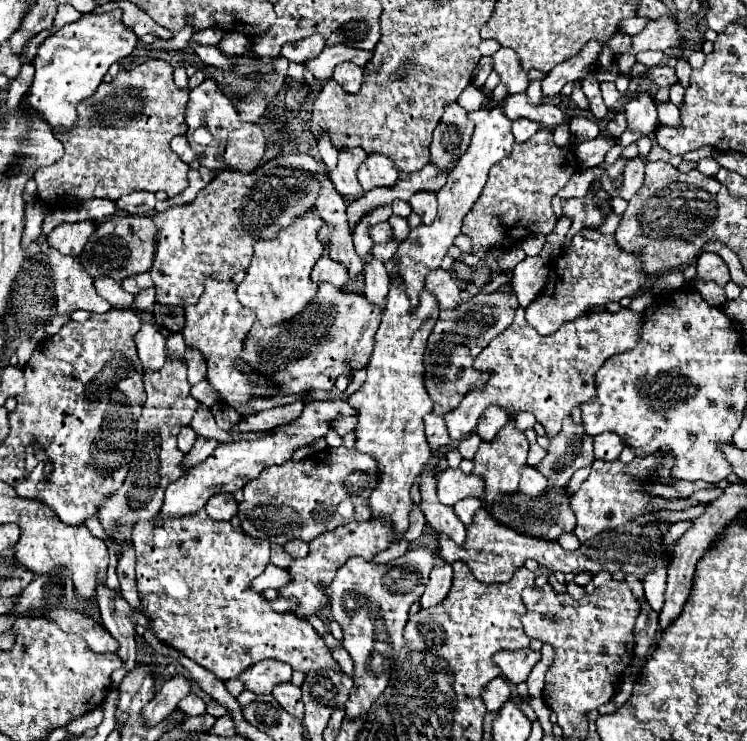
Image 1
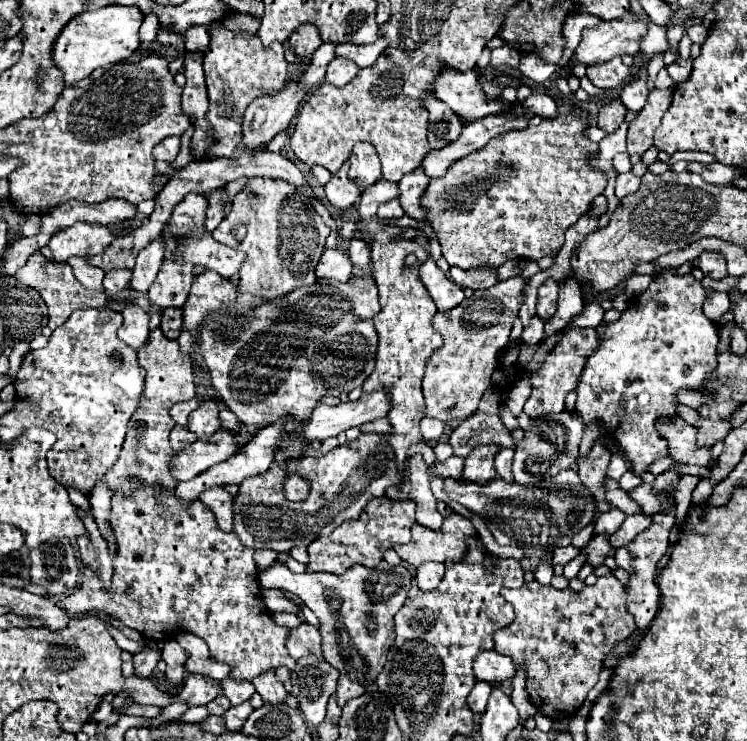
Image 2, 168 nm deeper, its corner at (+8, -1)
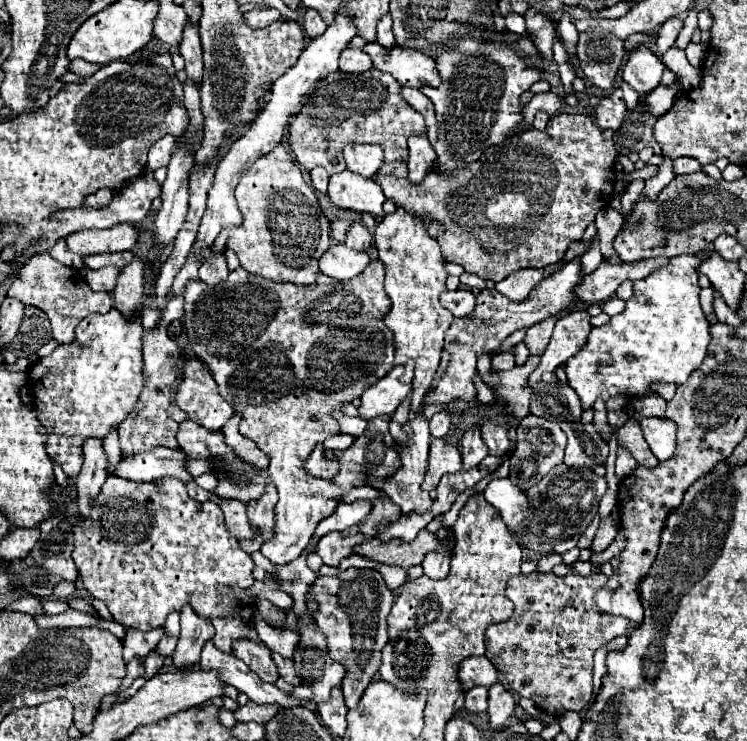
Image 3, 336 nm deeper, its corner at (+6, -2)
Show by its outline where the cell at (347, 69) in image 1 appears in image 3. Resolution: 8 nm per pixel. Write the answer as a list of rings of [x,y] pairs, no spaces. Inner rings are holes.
[[[348,46],[342,50],[342,56],[340,56],[340,70],[342,72],[366,72],[370,68],[372,68],[372,60],[360,48]]]

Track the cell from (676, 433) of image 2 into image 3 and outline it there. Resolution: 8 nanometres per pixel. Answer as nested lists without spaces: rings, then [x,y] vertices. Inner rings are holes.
[[[642,418],[640,428],[658,460],[668,460],[674,454],[674,424],[660,418]]]

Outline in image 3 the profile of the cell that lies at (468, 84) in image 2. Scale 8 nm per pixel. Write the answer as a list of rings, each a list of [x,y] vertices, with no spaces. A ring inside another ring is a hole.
[[[370,42],[362,50],[370,54],[376,70],[392,74],[402,86],[420,88],[422,84],[438,84],[438,70],[434,58],[414,46],[406,44],[386,50],[378,42]]]

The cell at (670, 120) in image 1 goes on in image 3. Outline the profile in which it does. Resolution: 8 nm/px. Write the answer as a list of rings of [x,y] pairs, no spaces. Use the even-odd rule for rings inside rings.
[[[670,18],[670,20],[666,20],[662,24],[662,28],[660,28],[658,36],[656,36],[656,44],[658,44],[660,52],[666,52],[674,44],[674,40],[678,38],[682,26],[684,26],[682,18]]]

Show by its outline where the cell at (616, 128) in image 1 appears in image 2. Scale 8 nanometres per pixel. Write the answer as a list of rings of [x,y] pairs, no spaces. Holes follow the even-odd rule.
[[[614,99],[610,101],[608,105],[604,105],[600,109],[600,115],[598,115],[598,127],[604,131],[604,133],[614,133],[620,123],[624,121],[626,117],[626,111],[624,111],[624,105],[620,105],[620,99]]]

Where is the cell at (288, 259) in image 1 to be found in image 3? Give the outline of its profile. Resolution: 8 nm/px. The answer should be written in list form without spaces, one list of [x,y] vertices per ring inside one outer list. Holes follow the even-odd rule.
[[[282,144],[242,172],[236,186],[236,200],[244,222],[230,230],[226,248],[236,252],[240,264],[250,274],[262,274],[276,282],[314,282],[318,272],[314,254],[316,250],[328,250],[332,246],[330,222],[322,214],[314,188],[306,182],[300,164]]]

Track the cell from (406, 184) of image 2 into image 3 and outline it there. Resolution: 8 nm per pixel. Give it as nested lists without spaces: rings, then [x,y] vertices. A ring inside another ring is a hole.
[[[412,134],[408,138],[408,178],[418,182],[422,180],[422,176],[428,174],[428,168],[434,164],[436,160],[436,152],[432,148],[432,144],[428,142],[426,134]]]

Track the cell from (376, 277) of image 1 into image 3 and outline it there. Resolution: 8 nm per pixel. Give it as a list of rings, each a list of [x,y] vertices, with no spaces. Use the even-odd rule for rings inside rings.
[[[352,222],[350,228],[346,230],[346,242],[344,244],[348,248],[354,248],[354,250],[368,250],[372,246],[372,234],[366,226]]]

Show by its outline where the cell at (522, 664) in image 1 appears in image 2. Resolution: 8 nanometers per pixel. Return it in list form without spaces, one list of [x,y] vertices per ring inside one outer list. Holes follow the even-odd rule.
[[[482,651],[474,659],[474,675],[480,681],[488,683],[504,683],[510,681],[516,673],[516,665],[508,655],[502,655],[498,651]]]

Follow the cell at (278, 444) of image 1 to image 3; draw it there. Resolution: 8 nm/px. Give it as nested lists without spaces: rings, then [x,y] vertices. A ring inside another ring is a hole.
[[[406,362],[396,366],[388,376],[378,380],[374,388],[368,388],[362,396],[362,404],[358,408],[360,418],[370,420],[374,416],[392,416],[398,404],[408,396],[412,390],[414,378],[414,364]]]

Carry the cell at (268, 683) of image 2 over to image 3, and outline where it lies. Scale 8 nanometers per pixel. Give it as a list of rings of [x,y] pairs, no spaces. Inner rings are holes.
[[[238,638],[232,644],[232,654],[240,658],[250,670],[254,670],[264,682],[276,682],[278,672],[272,660],[272,652],[264,648],[260,642],[250,640],[250,638]]]

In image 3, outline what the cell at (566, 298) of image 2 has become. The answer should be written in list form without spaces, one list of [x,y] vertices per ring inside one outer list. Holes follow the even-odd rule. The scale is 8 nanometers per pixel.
[[[478,356],[478,374],[482,380],[494,388],[508,400],[510,412],[516,418],[524,418],[528,414],[528,402],[530,402],[530,386],[528,376],[538,366],[540,358],[530,356],[522,366],[514,366],[508,372],[490,372],[490,358]]]

